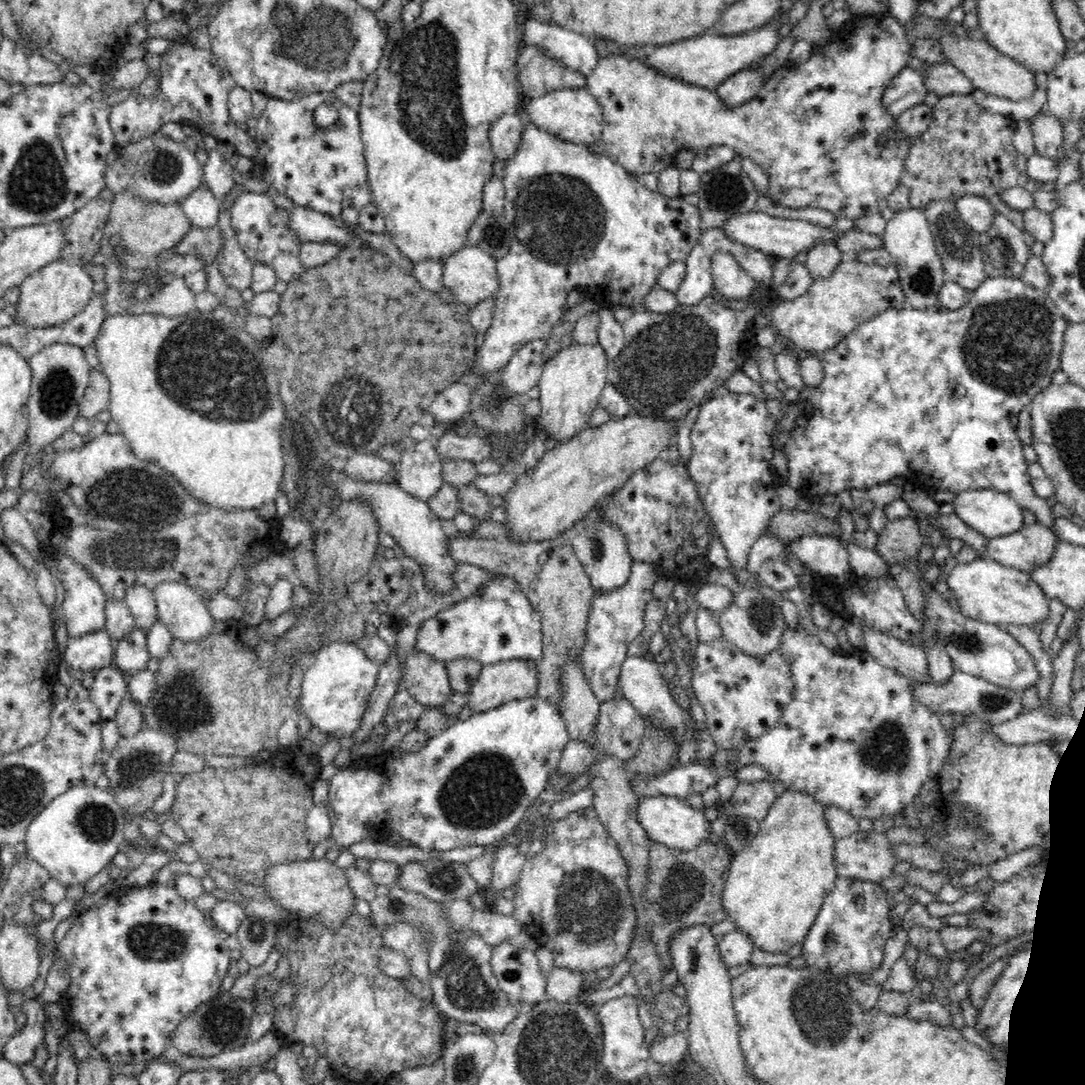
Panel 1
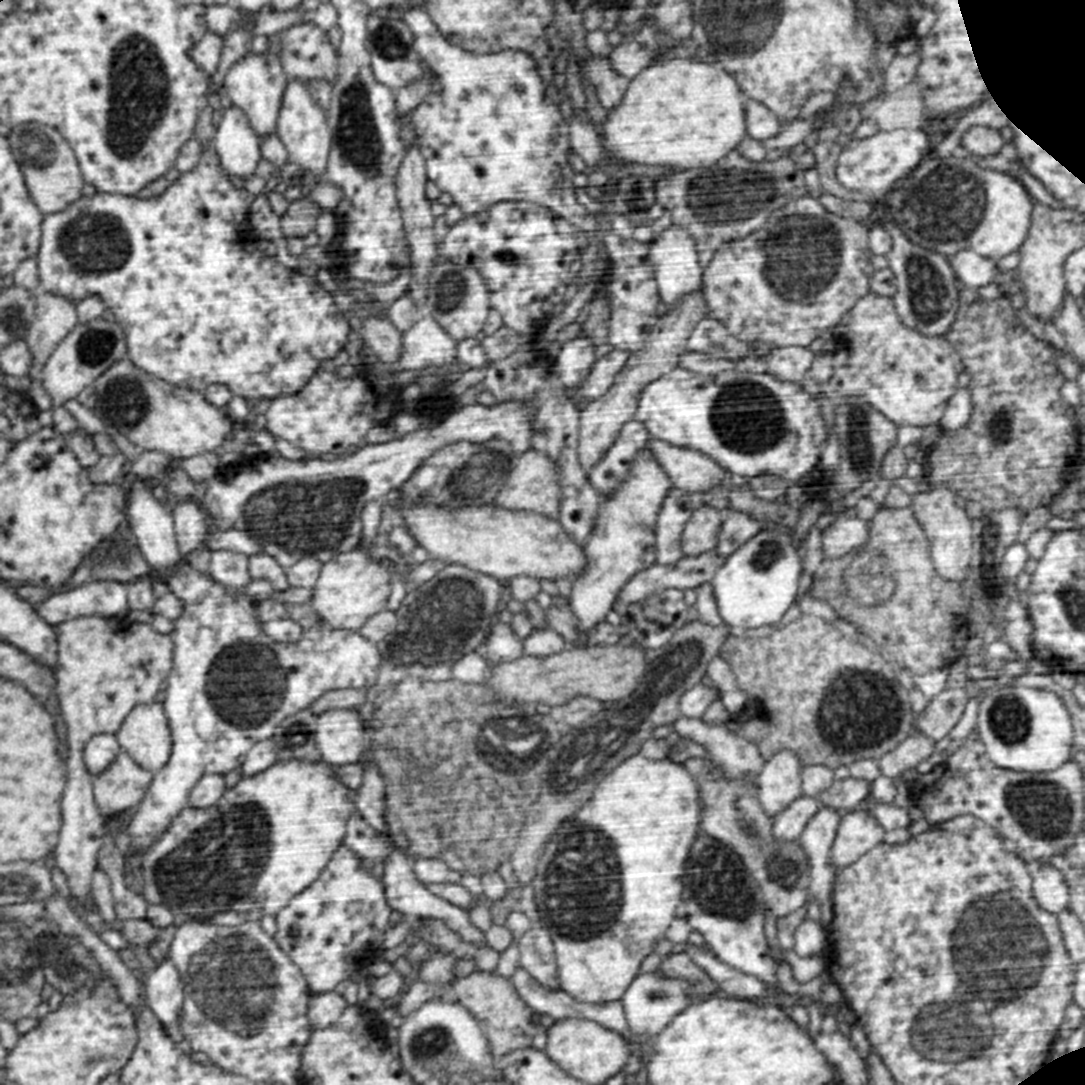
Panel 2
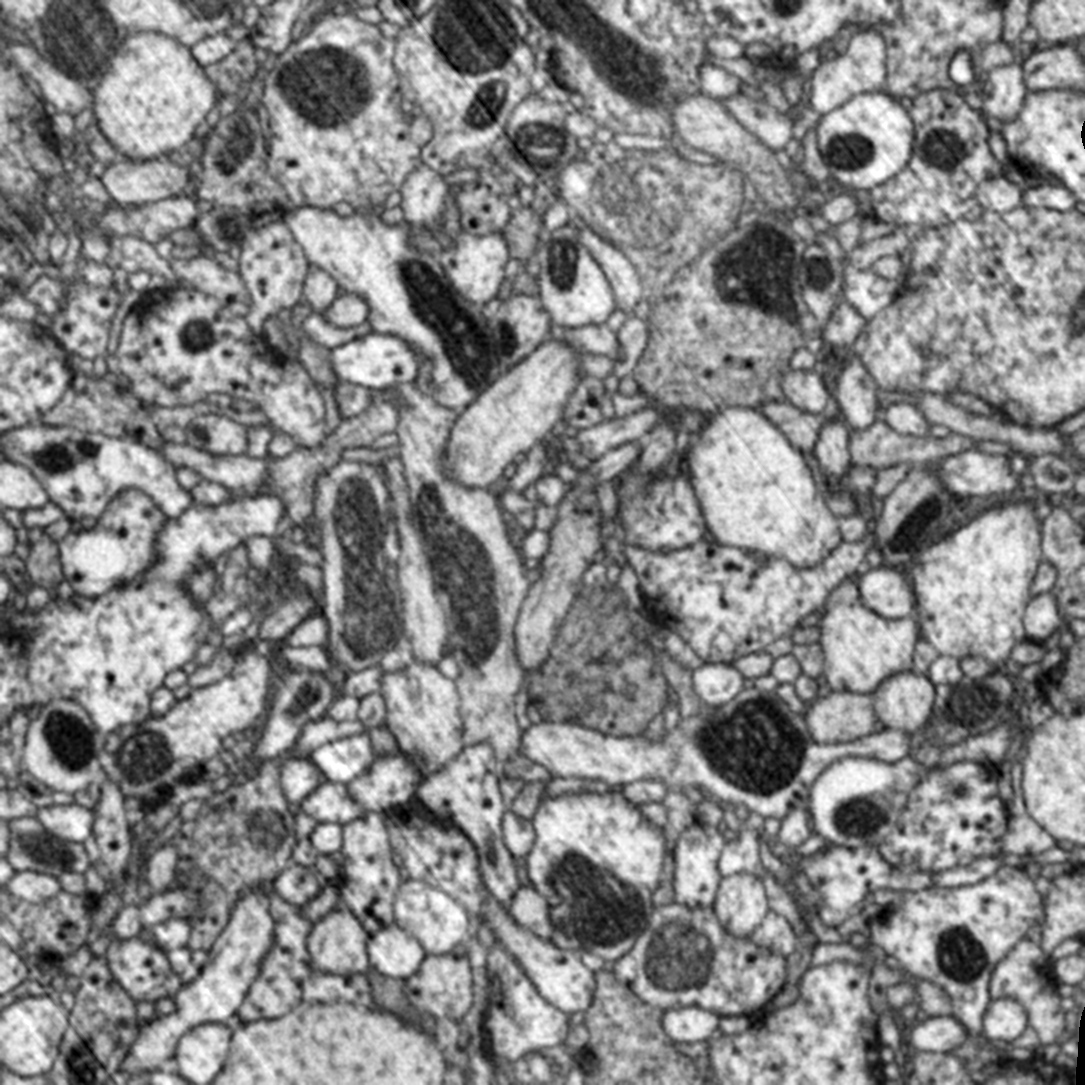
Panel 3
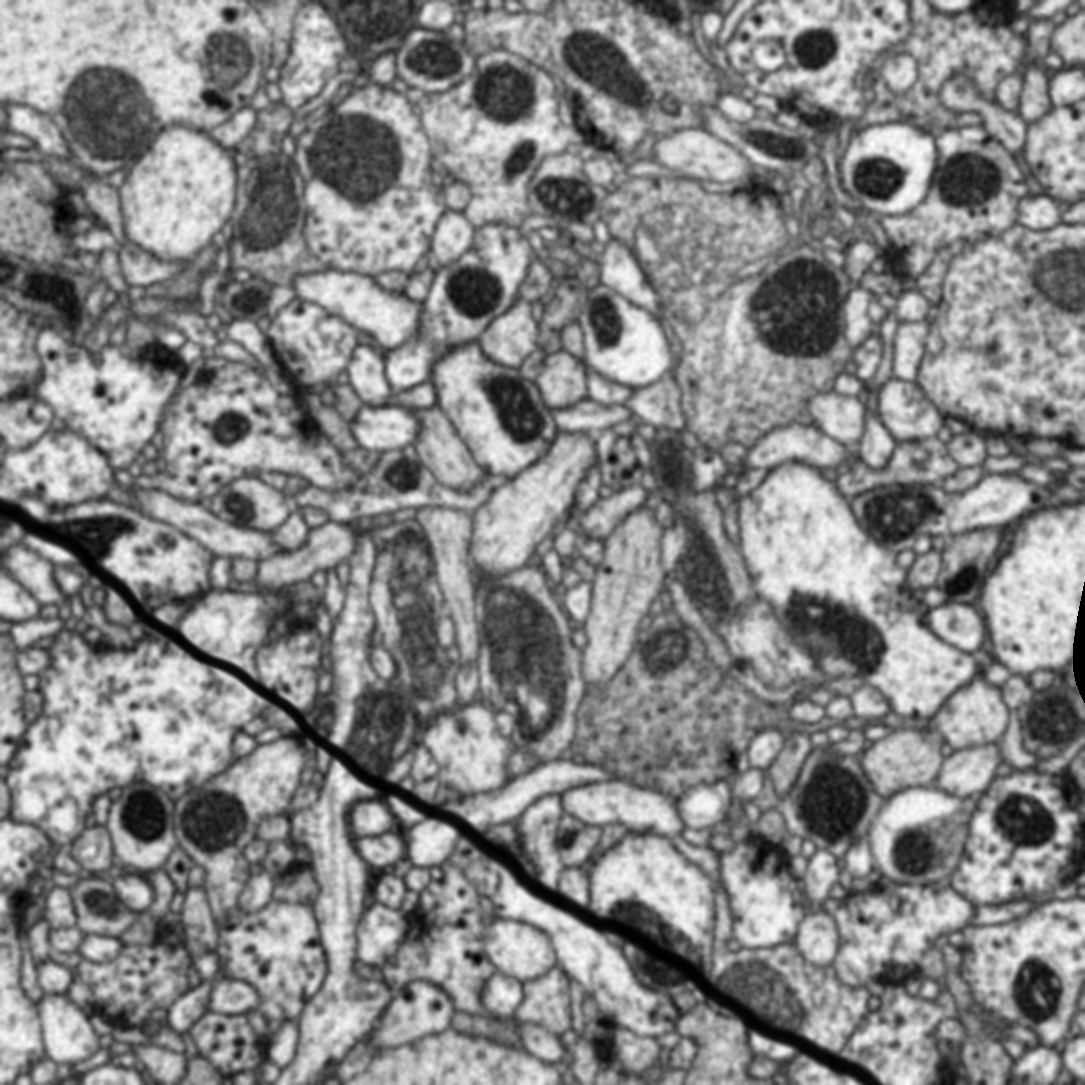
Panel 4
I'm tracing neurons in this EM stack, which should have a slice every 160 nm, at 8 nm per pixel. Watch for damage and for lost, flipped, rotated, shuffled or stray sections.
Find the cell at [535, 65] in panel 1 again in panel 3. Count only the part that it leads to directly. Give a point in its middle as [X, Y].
[443, 987]

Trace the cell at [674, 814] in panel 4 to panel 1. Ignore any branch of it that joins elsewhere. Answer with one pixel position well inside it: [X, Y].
[470, 274]

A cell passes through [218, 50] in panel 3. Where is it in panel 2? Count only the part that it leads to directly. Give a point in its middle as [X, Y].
[761, 125]

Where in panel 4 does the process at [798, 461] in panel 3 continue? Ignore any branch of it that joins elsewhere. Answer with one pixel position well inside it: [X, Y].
[840, 592]

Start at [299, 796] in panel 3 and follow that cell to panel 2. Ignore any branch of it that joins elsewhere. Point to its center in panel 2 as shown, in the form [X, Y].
[189, 524]

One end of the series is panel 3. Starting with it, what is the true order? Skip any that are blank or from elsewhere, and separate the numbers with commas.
3, 4, 2, 1

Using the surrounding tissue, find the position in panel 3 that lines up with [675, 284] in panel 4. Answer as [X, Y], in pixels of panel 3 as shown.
[638, 239]

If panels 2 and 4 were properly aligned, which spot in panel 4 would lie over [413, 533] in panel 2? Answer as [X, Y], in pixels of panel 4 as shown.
[438, 642]

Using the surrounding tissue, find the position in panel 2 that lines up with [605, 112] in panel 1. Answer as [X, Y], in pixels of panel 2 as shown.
[132, 709]

